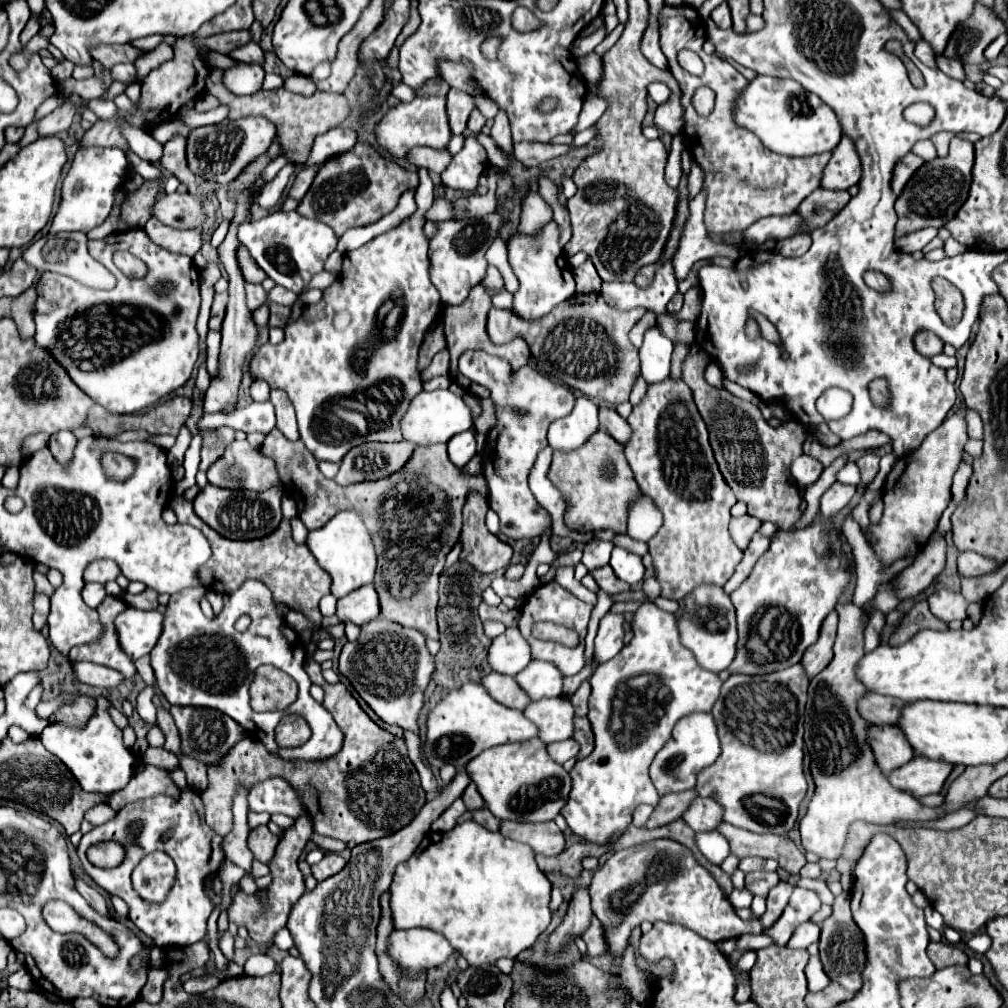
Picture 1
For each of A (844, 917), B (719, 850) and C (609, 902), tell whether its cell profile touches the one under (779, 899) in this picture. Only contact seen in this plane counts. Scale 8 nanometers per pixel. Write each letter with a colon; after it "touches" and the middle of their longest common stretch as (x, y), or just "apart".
A: apart
B: apart
C: touches (760, 923)

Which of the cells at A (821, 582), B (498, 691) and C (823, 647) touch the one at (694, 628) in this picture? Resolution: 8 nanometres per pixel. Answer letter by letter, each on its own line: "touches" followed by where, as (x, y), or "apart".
A: touches (737, 629)
B: apart
C: apart

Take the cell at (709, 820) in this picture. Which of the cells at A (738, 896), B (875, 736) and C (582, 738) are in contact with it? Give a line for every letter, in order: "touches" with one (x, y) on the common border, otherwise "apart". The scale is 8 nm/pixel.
A: apart
B: apart
C: apart

